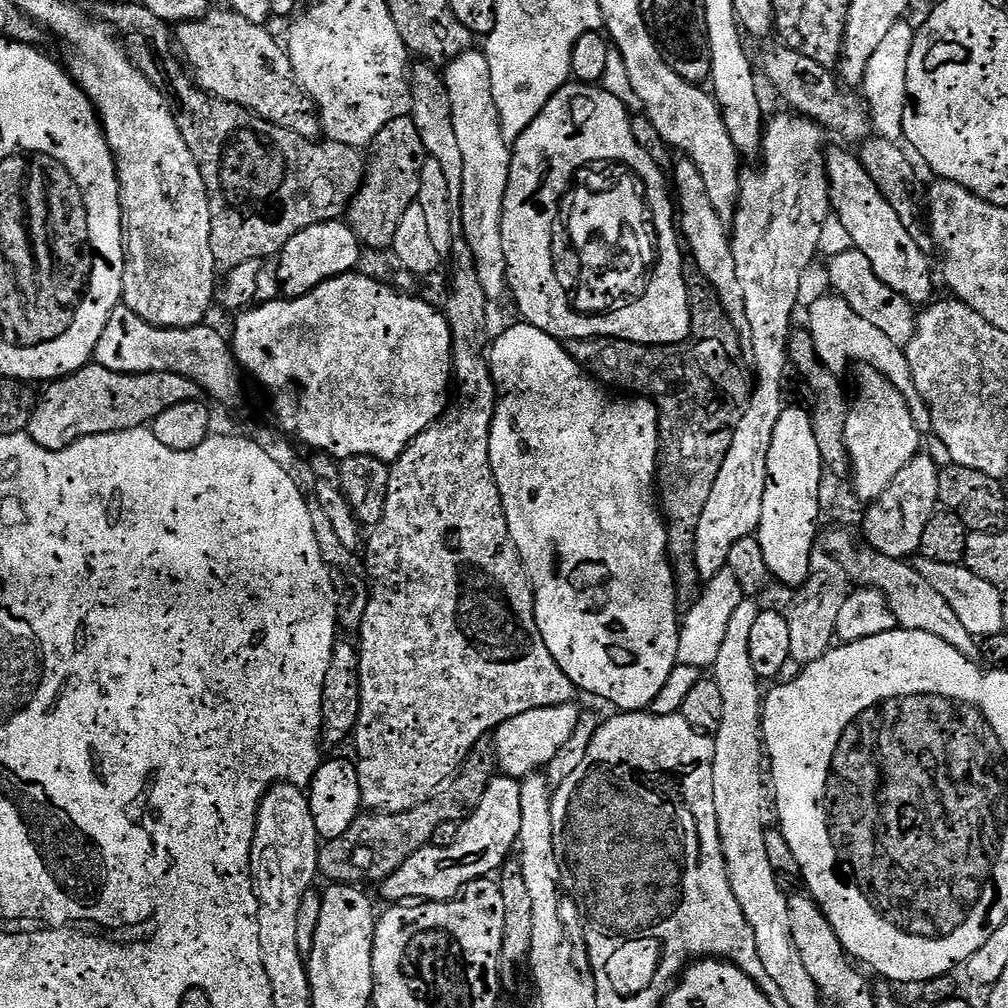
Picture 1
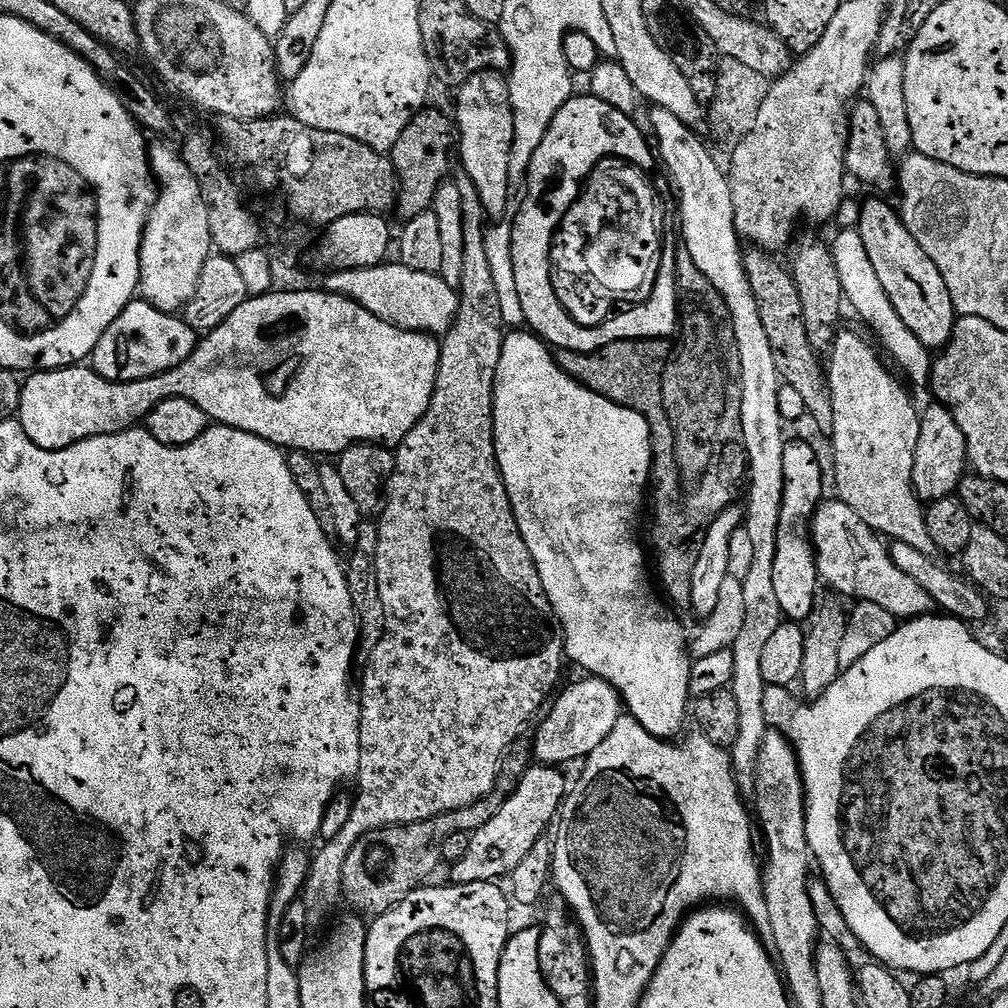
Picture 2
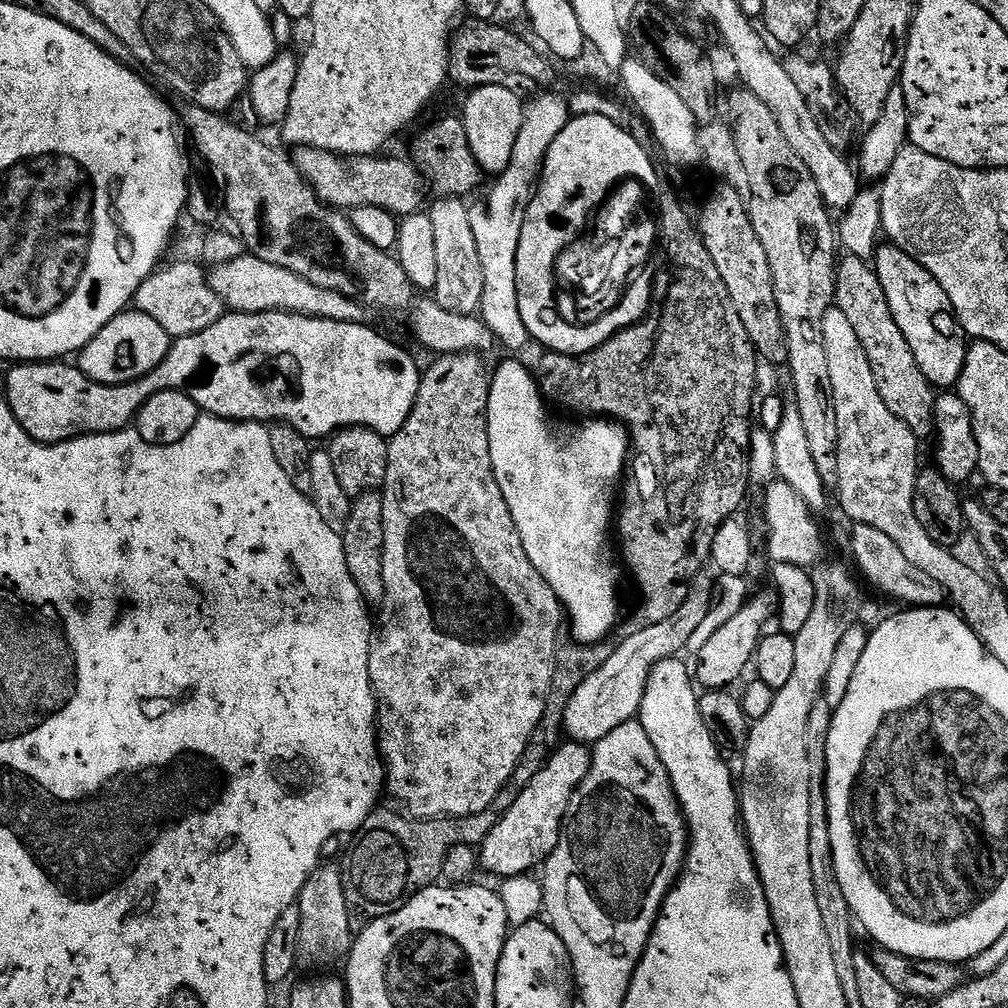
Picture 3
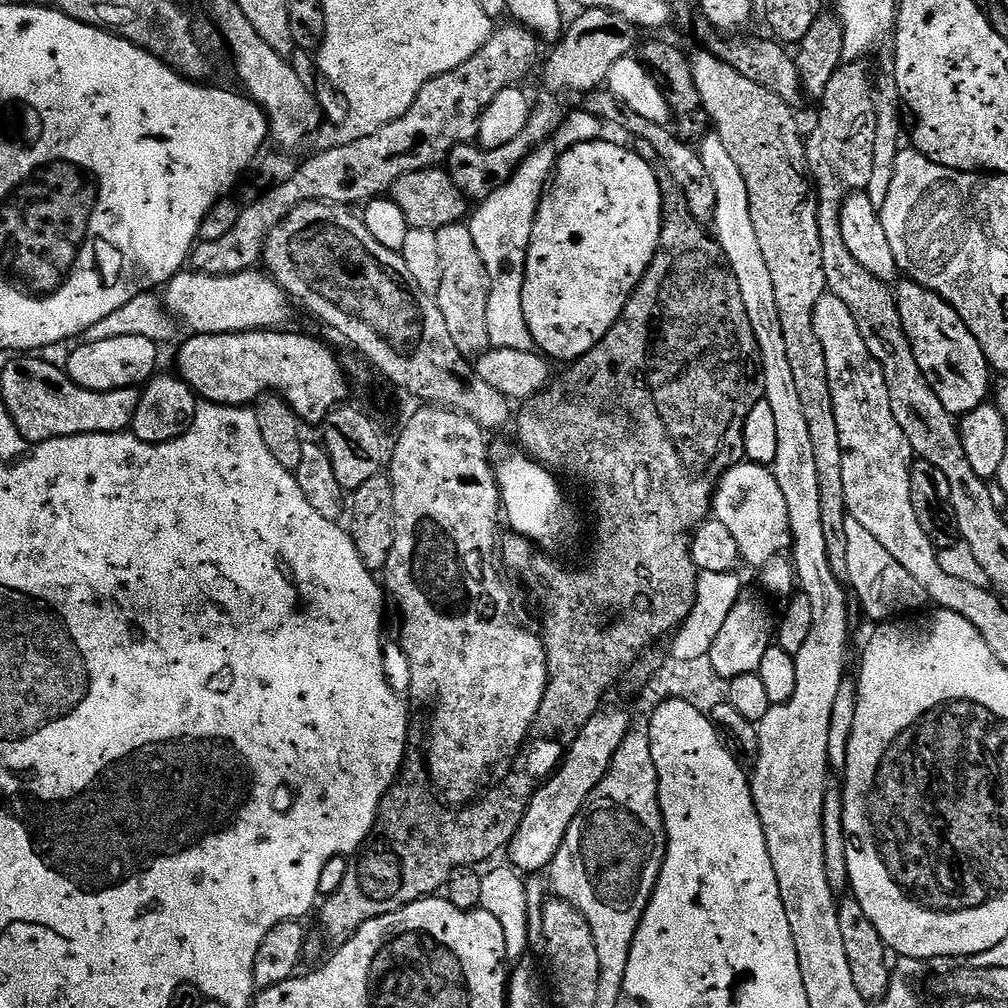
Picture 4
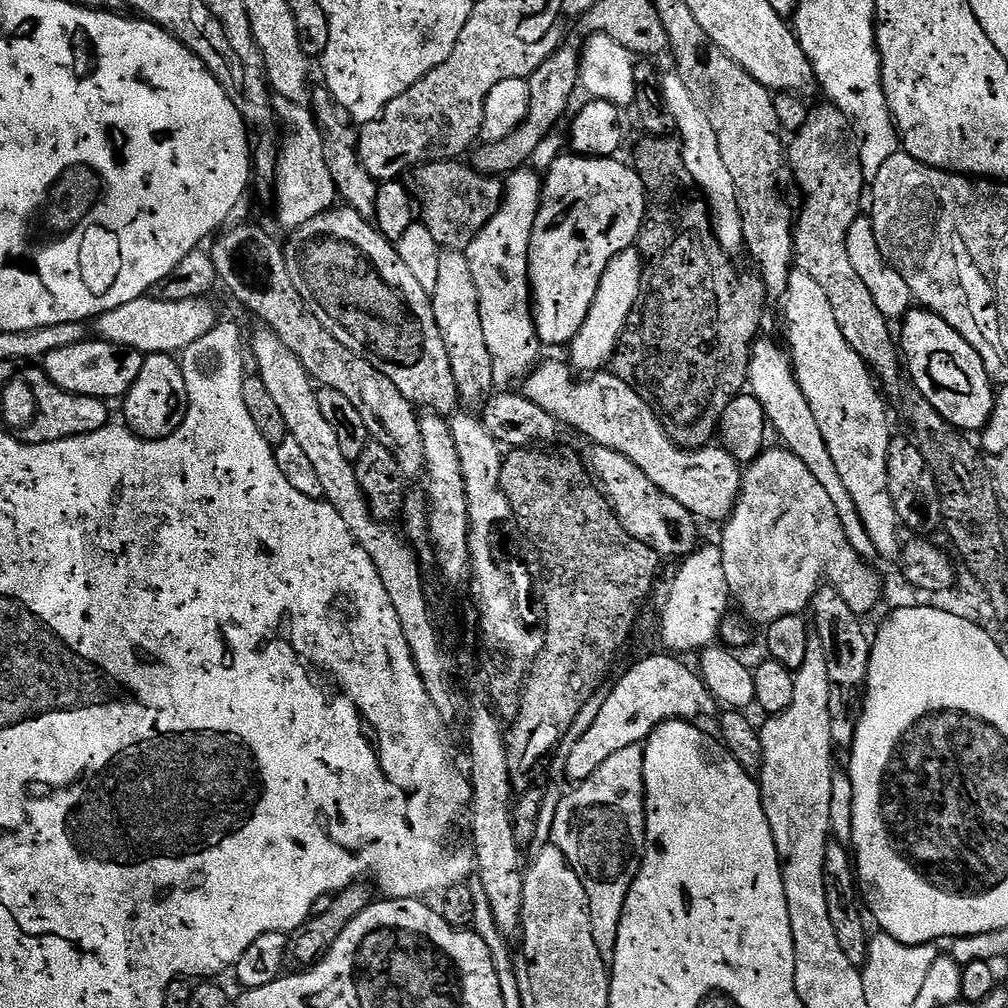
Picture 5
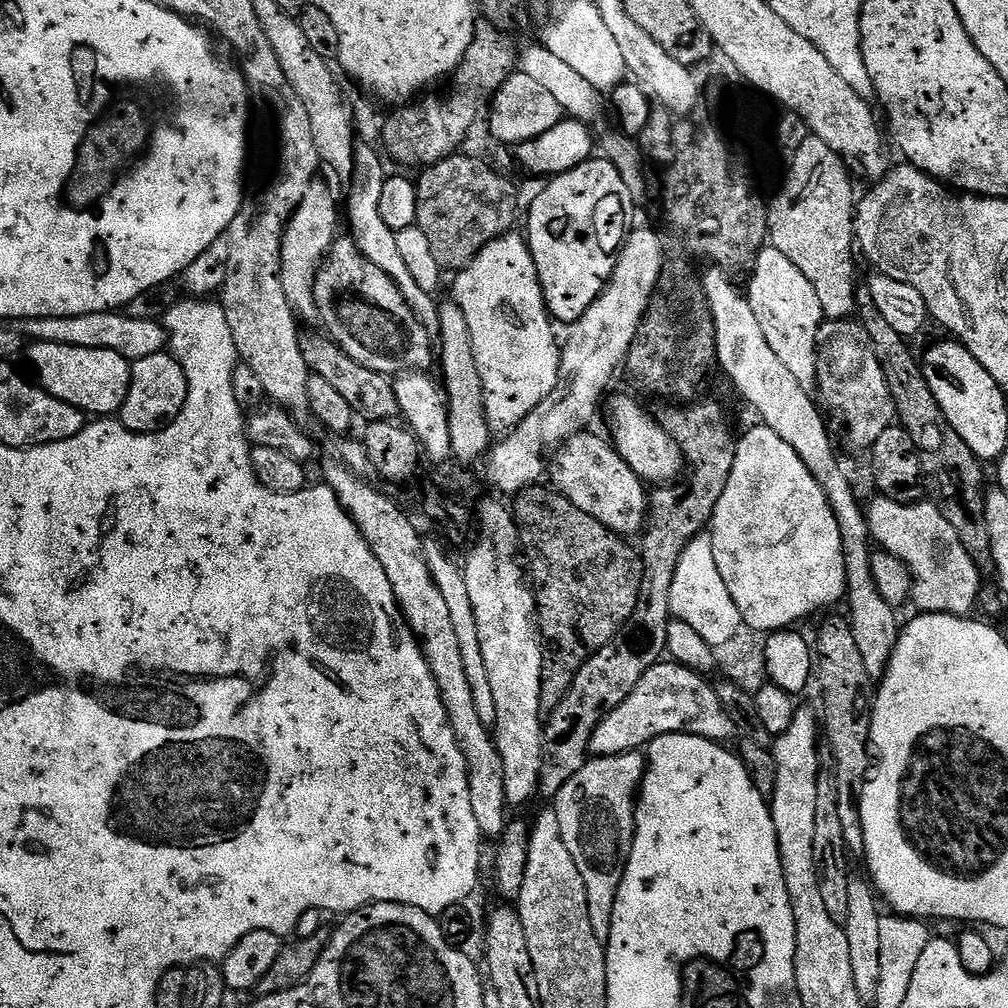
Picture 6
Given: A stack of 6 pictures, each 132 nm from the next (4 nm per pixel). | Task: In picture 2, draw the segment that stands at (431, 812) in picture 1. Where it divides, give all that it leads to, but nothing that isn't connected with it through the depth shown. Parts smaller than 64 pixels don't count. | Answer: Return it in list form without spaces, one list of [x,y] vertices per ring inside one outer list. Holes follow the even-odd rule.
[[[517,742],[513,744],[510,755],[505,759],[490,794],[483,796],[478,803],[417,824],[383,828],[366,834],[356,843],[354,850],[350,850],[350,858],[346,858],[346,870],[342,870],[344,900],[352,903],[357,908],[353,908],[357,913],[375,918],[398,906],[414,890],[425,887],[431,881],[428,879],[435,874],[436,867],[441,867],[444,859],[442,846],[446,838],[450,838],[450,834],[459,832],[471,834],[486,826],[486,822],[490,822],[490,818],[494,818],[494,814],[502,810],[512,791],[520,785],[520,779],[528,773],[533,764],[533,745]]]

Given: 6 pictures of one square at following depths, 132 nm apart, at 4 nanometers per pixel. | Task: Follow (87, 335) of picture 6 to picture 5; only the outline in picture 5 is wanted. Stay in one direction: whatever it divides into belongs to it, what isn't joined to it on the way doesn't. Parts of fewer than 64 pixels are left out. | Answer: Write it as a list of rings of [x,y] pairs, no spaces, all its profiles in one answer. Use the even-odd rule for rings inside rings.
[[[151,295],[141,296],[134,302],[126,302],[126,306],[118,306],[114,310],[104,312],[95,317],[95,335],[107,340],[109,344],[121,344],[145,354],[166,352],[183,353],[198,338],[210,334],[210,330],[218,322],[218,315],[208,305],[207,299],[187,300],[186,302],[170,302],[158,300]]]

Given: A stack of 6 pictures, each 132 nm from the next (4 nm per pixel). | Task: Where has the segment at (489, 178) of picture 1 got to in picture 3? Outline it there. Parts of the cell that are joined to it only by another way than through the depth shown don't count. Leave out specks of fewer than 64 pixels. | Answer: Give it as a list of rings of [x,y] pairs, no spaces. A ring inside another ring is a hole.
[[[502,86],[473,88],[467,96],[462,119],[466,126],[470,150],[474,150],[474,158],[480,164],[480,171],[484,174],[504,172],[506,166],[510,166],[510,158],[514,158],[514,142],[518,142],[518,134],[522,130],[525,101],[517,93]]]

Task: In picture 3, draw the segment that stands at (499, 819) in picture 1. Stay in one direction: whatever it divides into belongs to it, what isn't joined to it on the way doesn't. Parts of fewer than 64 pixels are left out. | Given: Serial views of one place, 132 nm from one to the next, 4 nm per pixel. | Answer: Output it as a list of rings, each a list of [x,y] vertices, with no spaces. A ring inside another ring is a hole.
[[[564,742],[548,757],[548,763],[538,774],[534,782],[522,790],[518,802],[510,806],[498,826],[490,830],[484,843],[479,845],[480,867],[486,873],[493,872],[499,878],[523,876],[531,873],[531,868],[539,869],[551,856],[560,841],[560,830],[564,826],[564,816],[568,813],[568,804],[580,788],[581,782],[592,765],[592,754],[587,744]]]

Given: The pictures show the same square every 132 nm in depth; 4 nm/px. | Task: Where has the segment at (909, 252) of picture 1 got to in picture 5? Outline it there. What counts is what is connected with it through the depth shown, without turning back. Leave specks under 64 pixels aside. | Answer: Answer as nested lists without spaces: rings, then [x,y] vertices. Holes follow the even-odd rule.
[[[913,307],[899,325],[898,347],[907,375],[908,372],[912,375],[920,391],[917,393],[938,410],[947,424],[965,434],[976,434],[984,429],[992,413],[994,384],[978,350],[974,350],[974,346],[950,326],[950,322],[929,308]]]

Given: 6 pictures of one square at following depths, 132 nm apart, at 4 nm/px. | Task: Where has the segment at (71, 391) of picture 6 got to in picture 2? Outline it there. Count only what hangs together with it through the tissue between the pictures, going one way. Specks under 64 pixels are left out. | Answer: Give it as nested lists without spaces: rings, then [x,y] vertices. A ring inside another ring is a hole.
[[[143,298],[133,299],[114,318],[114,322],[102,334],[98,346],[90,357],[91,367],[102,378],[125,384],[145,380],[176,368],[196,349],[198,333],[179,315],[160,312]]]

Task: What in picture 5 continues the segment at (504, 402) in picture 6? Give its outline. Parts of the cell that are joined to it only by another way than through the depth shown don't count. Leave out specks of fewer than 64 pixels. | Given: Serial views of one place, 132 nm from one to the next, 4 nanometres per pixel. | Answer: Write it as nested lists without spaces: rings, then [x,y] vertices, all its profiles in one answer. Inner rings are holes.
[[[525,166],[507,177],[504,203],[500,205],[498,214],[490,218],[488,225],[476,235],[474,242],[466,249],[470,270],[474,274],[474,286],[478,286],[482,335],[486,337],[486,347],[490,349],[492,378],[497,385],[504,384],[500,386],[515,385],[512,384],[515,380],[523,381],[542,360],[542,345],[540,335],[536,332],[536,318],[532,315],[532,294],[528,283],[528,251],[534,222],[540,209],[542,176],[541,173],[531,172],[530,169],[531,167]]]

